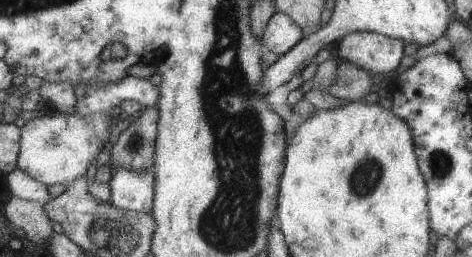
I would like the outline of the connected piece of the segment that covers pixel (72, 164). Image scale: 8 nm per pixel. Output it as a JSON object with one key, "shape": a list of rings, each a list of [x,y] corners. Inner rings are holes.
{"shape":[[[124,77],[118,83],[88,83],[86,97],[76,100],[72,113],[63,113],[46,104],[46,115],[26,122],[22,128],[22,149],[19,151],[17,167],[46,187],[69,186],[76,177],[88,171],[88,166],[96,161],[110,139],[110,127],[115,123],[112,109],[124,101],[135,101],[142,107],[156,106],[158,97],[158,87],[150,80],[138,77]]]}

